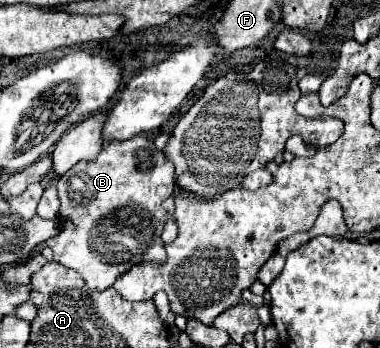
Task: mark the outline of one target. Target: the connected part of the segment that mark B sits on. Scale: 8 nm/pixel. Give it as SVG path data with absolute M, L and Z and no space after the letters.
M136 135L128 141L112 141L104 145L100 155L94 161L80 161L70 171L58 177L56 189L60 197L60 233L46 241L46 245L54 251L54 261L64 267L74 269L90 289L106 289L110 287L120 273L128 269L130 257L132 265L138 261L164 261L166 251L160 241L164 229L164 209L162 201L174 193L176 173L172 163L164 157L160 149L156 149L154 141Z

